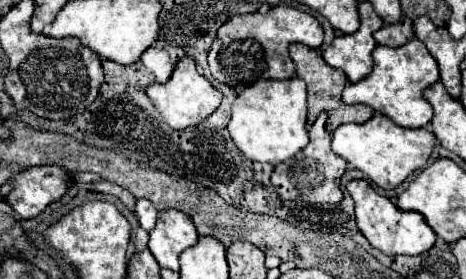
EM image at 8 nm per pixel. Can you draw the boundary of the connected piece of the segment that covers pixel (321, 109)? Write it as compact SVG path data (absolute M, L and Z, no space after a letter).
M294 43L294 45L290 45L290 57L296 63L296 75L300 79L304 79L308 85L308 125L312 125L316 121L318 113L328 113L326 129L332 133L334 129L338 129L338 125L364 123L374 115L374 109L368 105L346 105L342 101L342 89L348 83L346 73L326 65L326 61L322 59L322 55L318 51L314 51L302 43Z

